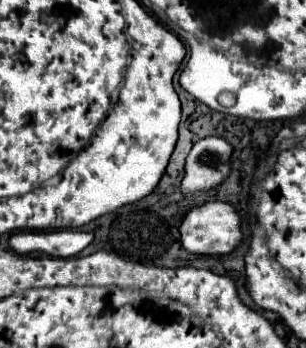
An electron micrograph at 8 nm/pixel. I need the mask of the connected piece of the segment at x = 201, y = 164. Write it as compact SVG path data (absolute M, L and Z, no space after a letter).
M206 137L194 143L192 151L186 157L186 173L182 179L182 191L190 195L194 191L206 191L210 187L216 187L230 171L230 165L228 165L230 153L232 153L232 147L222 137Z

